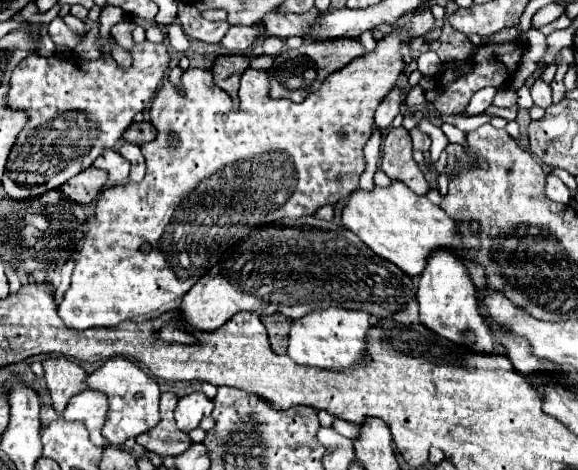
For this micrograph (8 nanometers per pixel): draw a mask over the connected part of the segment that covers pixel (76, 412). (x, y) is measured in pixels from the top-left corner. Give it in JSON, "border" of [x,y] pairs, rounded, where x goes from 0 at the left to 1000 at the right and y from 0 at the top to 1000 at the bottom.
{"border":[[[149,826],[135,843],[128,843],[128,851],[121,851],[121,860],[111,872],[111,889],[145,898],[145,906],[156,919],[156,936],[166,949],[176,949],[176,945],[183,945],[183,936],[180,936],[173,915],[180,906],[183,877],[187,877],[183,838],[159,830],[159,826]]]}

